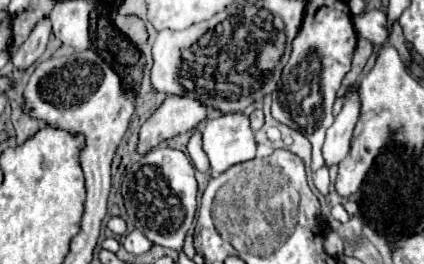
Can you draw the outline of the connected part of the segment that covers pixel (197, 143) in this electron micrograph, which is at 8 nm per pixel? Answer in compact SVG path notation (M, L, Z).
M198 128L192 132L192 136L190 136L190 140L188 140L188 154L190 154L194 166L196 166L200 172L210 172L208 158L206 158L206 154L204 154L204 150L202 150L202 134L200 134Z

